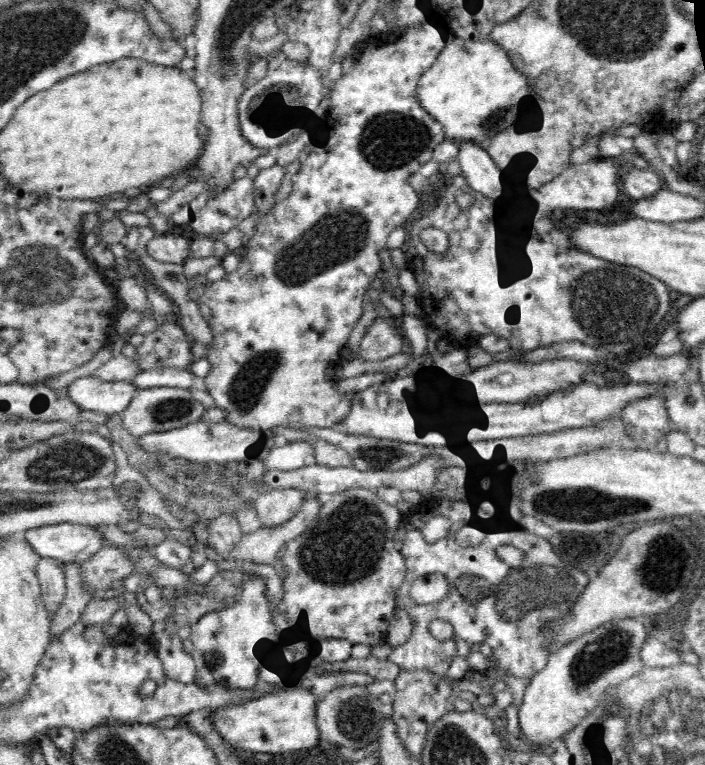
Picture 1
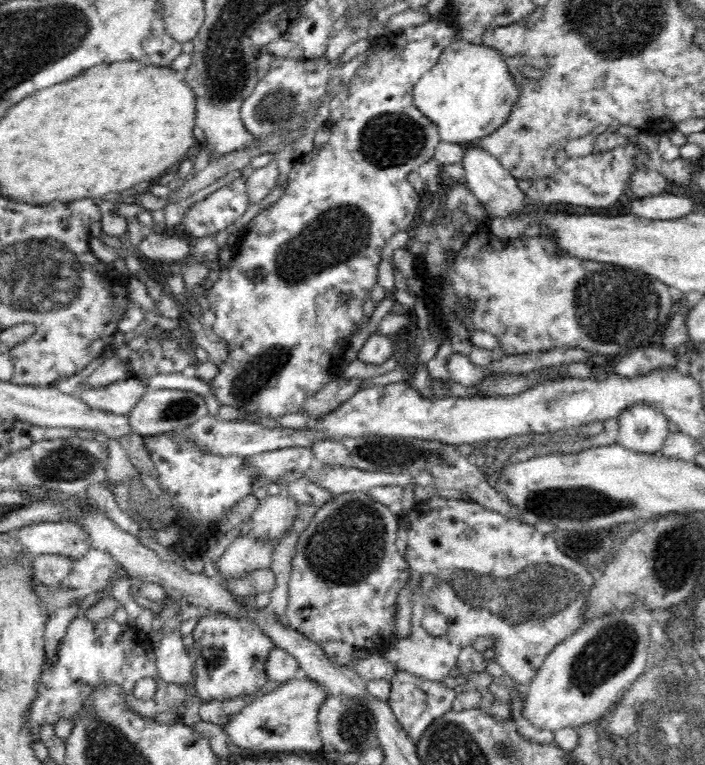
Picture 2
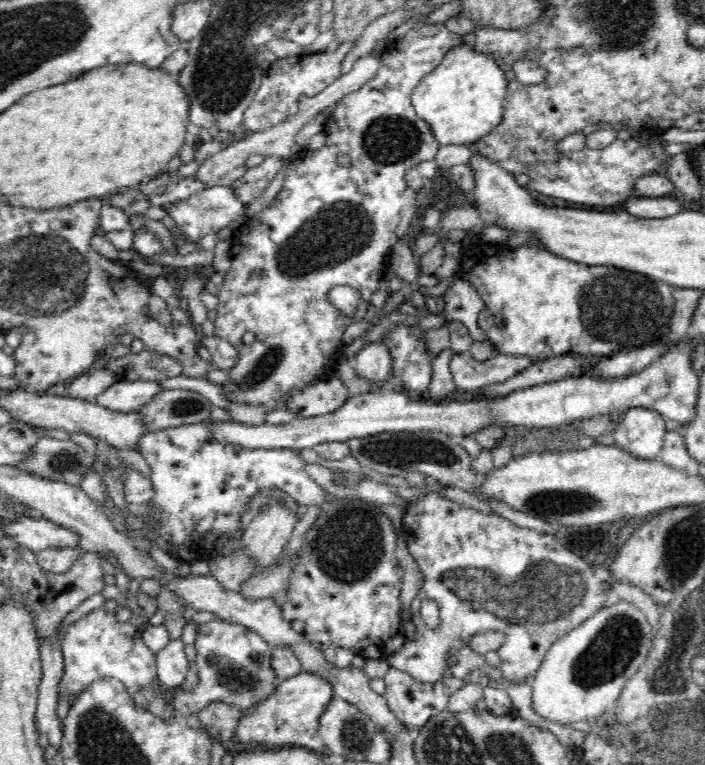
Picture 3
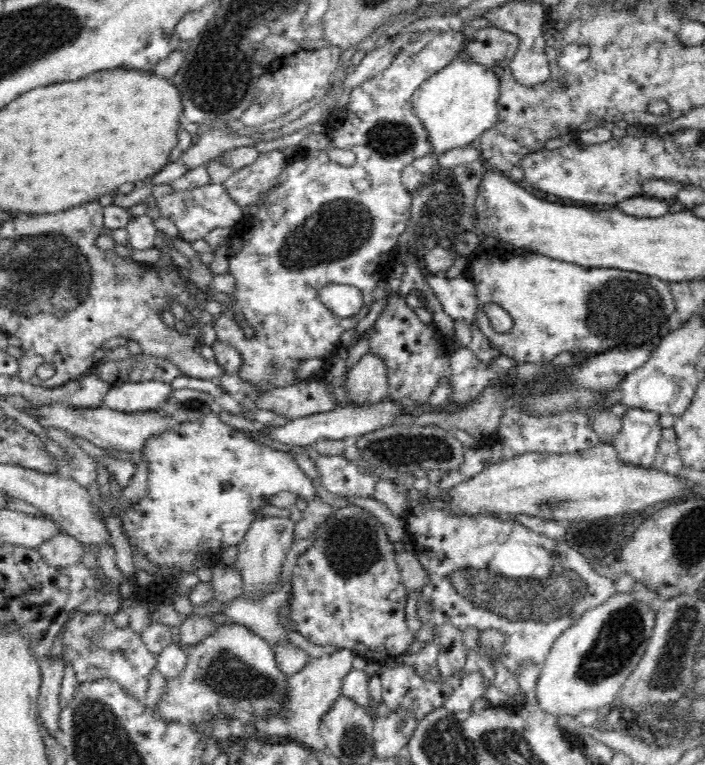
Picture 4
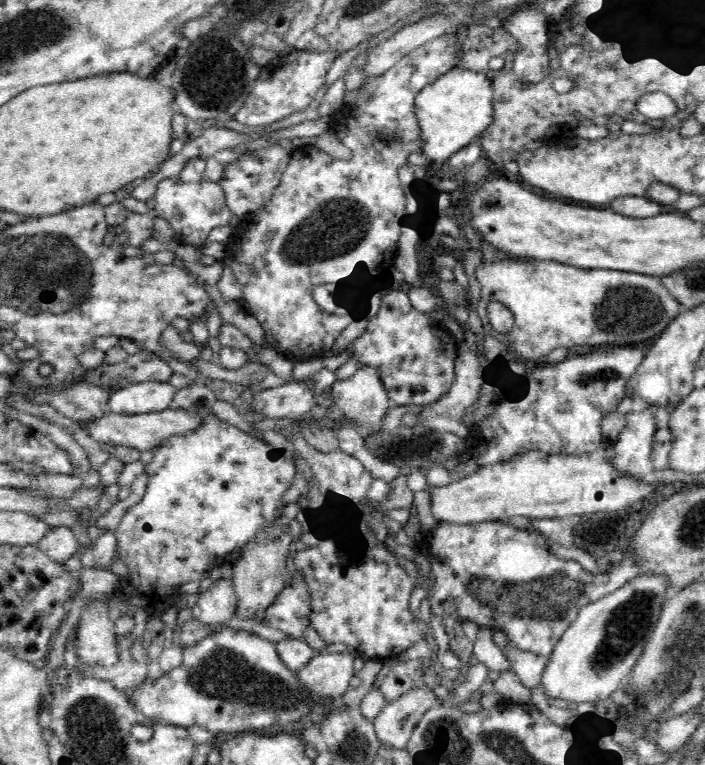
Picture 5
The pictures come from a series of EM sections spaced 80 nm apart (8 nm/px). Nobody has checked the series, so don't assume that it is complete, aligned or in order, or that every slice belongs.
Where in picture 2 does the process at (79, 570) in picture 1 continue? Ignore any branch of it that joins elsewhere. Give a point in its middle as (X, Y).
(57, 626)

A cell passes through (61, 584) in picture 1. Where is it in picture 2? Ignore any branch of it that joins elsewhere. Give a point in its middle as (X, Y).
(51, 570)

